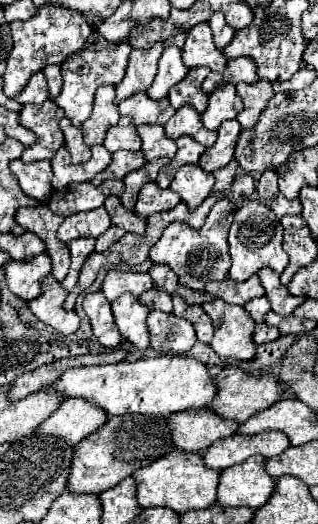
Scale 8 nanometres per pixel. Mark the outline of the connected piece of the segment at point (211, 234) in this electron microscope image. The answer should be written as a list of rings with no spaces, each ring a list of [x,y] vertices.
[[[217,201],[203,229],[199,231],[181,223],[167,225],[161,239],[151,247],[149,259],[155,265],[169,265],[177,273],[179,285],[189,287],[193,291],[203,291],[209,281],[223,281],[231,267],[227,235],[229,235],[229,225],[233,221],[233,213],[235,207],[229,201]]]

